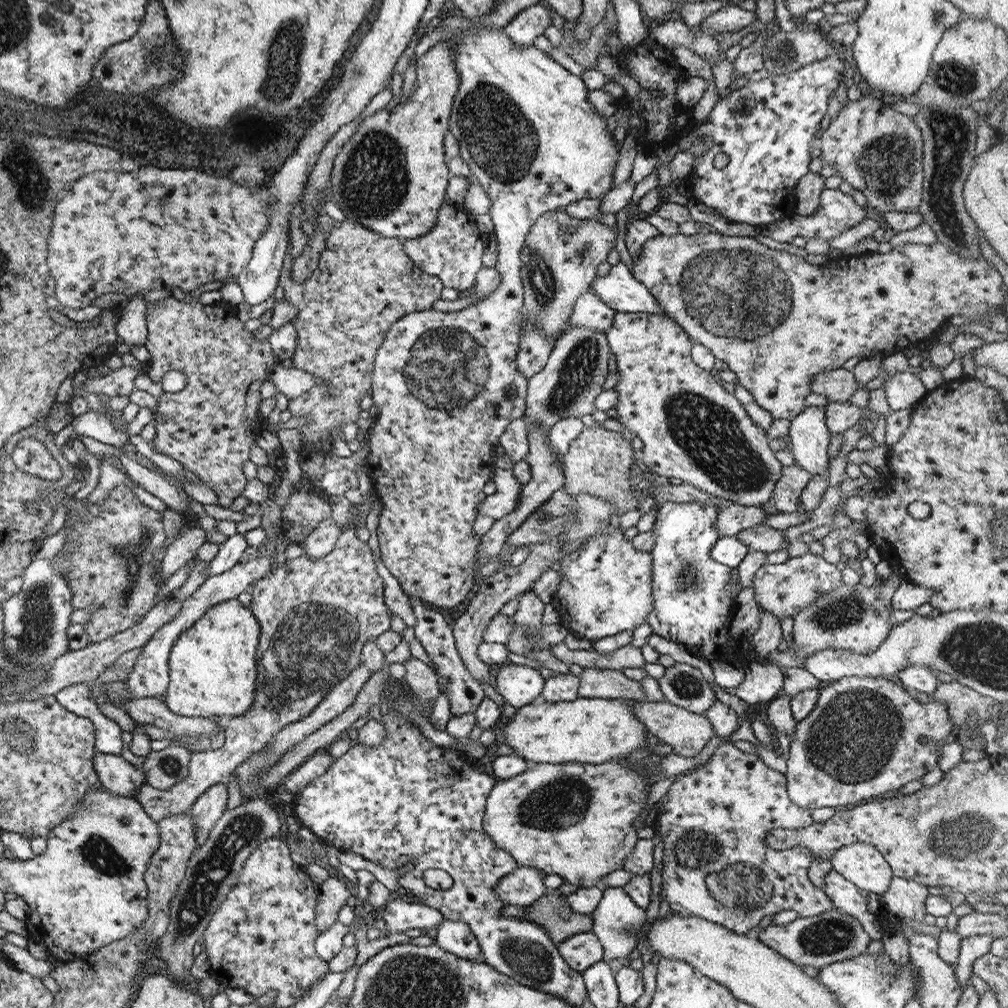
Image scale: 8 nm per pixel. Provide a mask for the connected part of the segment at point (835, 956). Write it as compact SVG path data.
M834 908L813 917L798 917L785 925L770 924L763 930L758 926L749 935L790 959L790 962L817 969L867 952L872 940L861 921Z

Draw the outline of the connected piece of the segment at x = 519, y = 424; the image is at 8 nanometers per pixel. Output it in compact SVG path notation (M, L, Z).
M523 417L513 420L499 438L499 445L504 450L503 455L496 458L496 466L504 470L512 470L518 460L525 460L528 456L529 441L528 427Z

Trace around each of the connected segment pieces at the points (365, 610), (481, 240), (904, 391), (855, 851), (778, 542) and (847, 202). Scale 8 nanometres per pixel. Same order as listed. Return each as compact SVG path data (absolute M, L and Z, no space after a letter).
M354 527L342 529L334 549L324 558L314 560L310 556L301 555L294 559L286 559L283 565L277 565L271 577L256 581L256 584L249 586L247 591L252 596L250 610L260 624L256 656L260 670L256 680L253 708L246 714L226 719L225 733L218 746L208 751L191 753L189 774L184 781L169 790L159 790L146 784L134 794L134 799L155 821L162 820L170 814L182 814L186 810L191 810L196 799L206 790L219 783L228 783L235 767L244 762L248 754L262 750L282 727L310 714L334 686L358 669L358 665L361 664L362 647L369 641L375 641L376 637L390 630L392 626L388 606L384 603L384 580L376 573L370 546L356 537Z
M443 205L436 218L436 225L430 233L404 241L403 249L418 268L438 277L443 287L468 294L475 284L478 271L483 267L482 256L490 239L490 235L483 234L478 229L472 213L466 210L457 212L453 206Z
M907 371L890 376L882 388L886 392L890 412L912 409L928 393L920 377Z
M857 842L834 851L833 869L853 882L862 892L883 894L890 886L893 872L882 853L872 843Z
M763 523L738 532L736 537L742 543L746 543L746 546L751 551L761 550L766 553L784 550L789 544L784 537L783 531L764 525Z
M825 189L820 196L819 210L814 215L802 216L793 213L786 220L778 220L771 222L762 229L762 234L768 238L774 239L779 243L791 243L794 237L821 237L830 241L846 232L850 228L857 226L866 217L866 209L862 208L860 204L854 202L852 195L844 194L839 189L828 190Z

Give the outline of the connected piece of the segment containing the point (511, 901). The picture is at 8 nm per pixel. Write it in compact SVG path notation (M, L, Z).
M518 866L508 876L498 880L496 897L504 901L504 906L528 907L548 892L544 885L544 871L534 867Z

